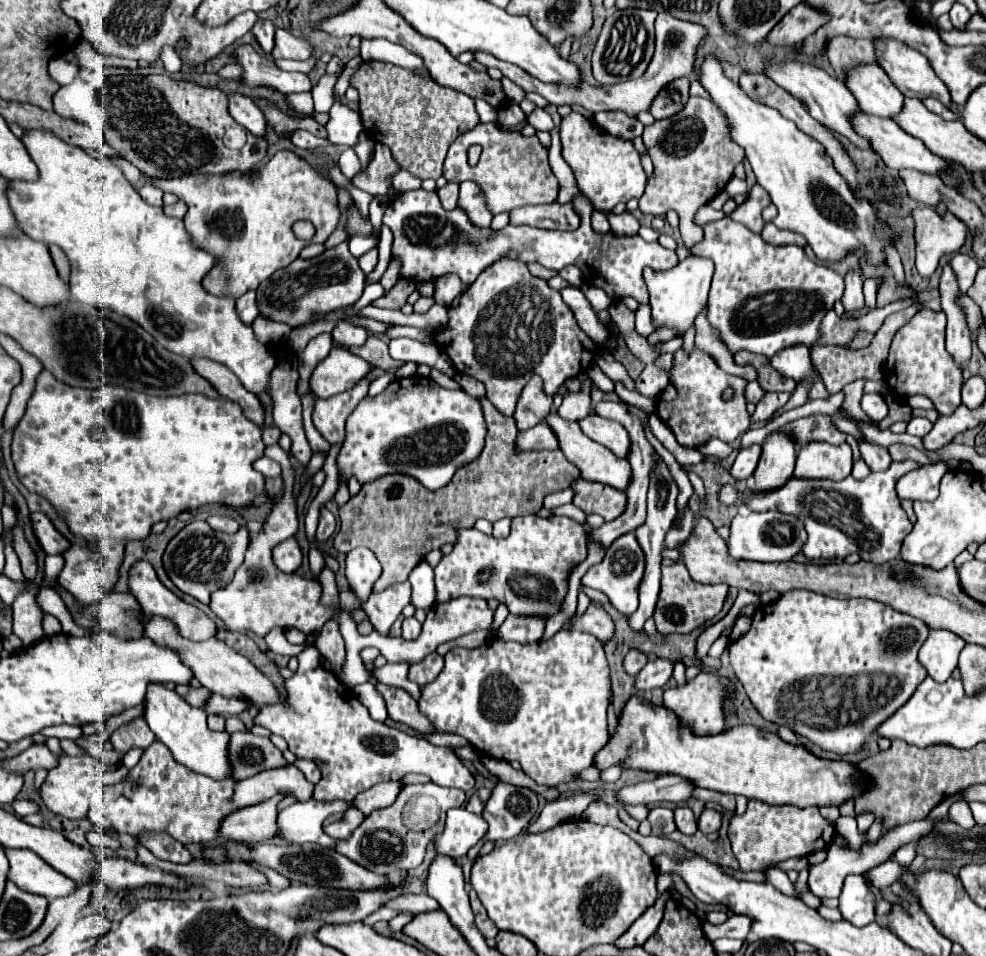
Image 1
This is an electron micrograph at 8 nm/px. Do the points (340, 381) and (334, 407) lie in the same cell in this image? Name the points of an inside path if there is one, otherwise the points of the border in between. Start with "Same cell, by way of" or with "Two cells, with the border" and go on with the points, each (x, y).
Two cells, with the border (319, 398), (329, 399), (334, 395), (349, 391), (354, 385), (362, 382), (362, 379), (367, 378)

